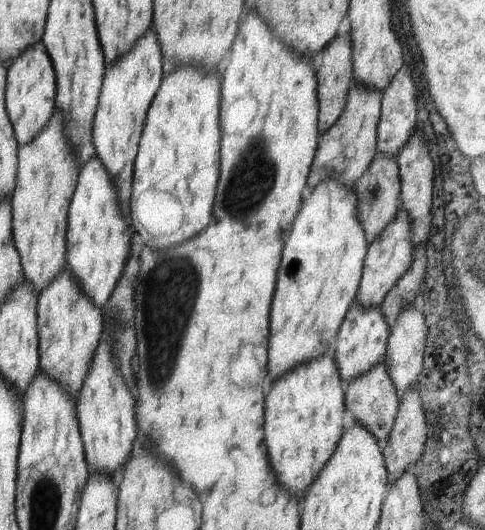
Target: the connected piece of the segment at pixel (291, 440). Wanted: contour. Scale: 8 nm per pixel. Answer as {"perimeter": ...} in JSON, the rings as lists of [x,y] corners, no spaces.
{"perimeter":[[[331,351],[329,352],[296,366],[285,373],[282,379],[269,385],[264,443],[268,445],[268,457],[272,457],[272,465],[276,465],[280,487],[296,498],[300,495],[304,497],[305,491],[328,461],[343,432],[344,388]]]}

